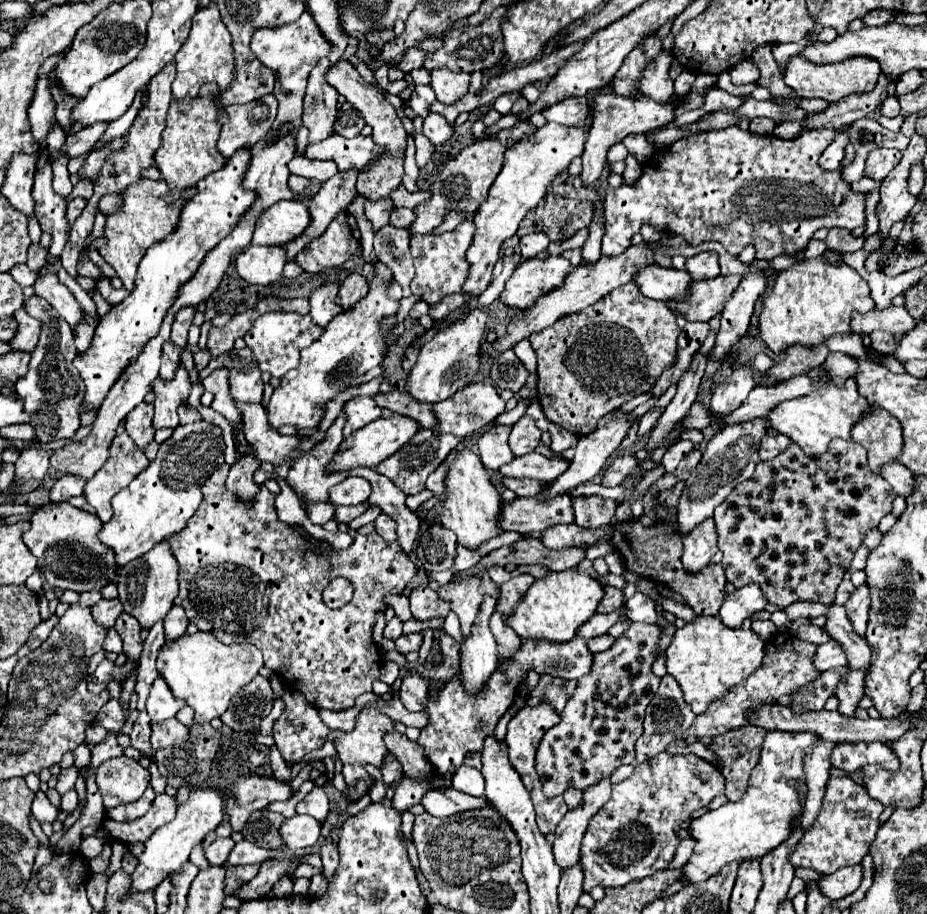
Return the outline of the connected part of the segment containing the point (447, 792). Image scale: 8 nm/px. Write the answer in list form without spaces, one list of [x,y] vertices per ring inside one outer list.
[[[453,787],[427,791],[421,803],[425,805],[427,813],[431,813],[435,817],[449,817],[449,815],[455,815],[455,813],[483,809],[483,807],[491,805],[485,797],[469,797],[467,793],[461,793]]]

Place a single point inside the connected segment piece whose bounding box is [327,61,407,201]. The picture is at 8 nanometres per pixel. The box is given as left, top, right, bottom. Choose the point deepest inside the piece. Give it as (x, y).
(385, 173)

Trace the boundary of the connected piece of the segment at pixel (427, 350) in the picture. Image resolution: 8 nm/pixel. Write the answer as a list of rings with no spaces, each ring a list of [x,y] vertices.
[[[473,309],[463,319],[447,325],[443,331],[439,331],[431,341],[427,341],[417,357],[417,363],[407,379],[407,391],[417,401],[437,403],[459,389],[463,389],[469,383],[475,383],[475,377],[481,371],[481,365],[485,363],[485,357],[481,353],[481,343],[485,337],[489,315],[485,309]]]

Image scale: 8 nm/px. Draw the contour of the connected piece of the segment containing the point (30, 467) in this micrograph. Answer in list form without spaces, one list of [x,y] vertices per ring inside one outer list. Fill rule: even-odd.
[[[25,449],[21,451],[19,461],[15,463],[15,477],[19,481],[31,481],[31,479],[43,479],[43,475],[49,469],[49,451],[39,449]]]

